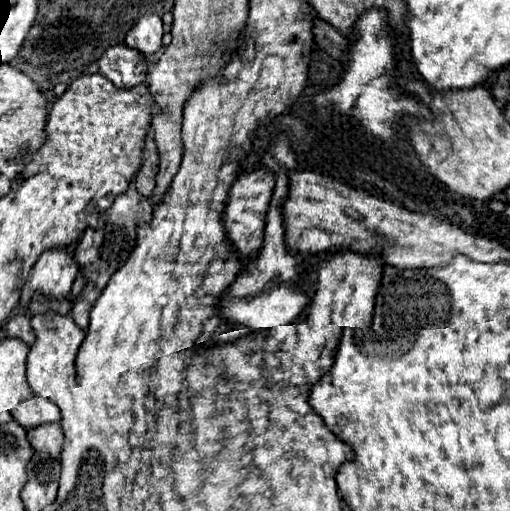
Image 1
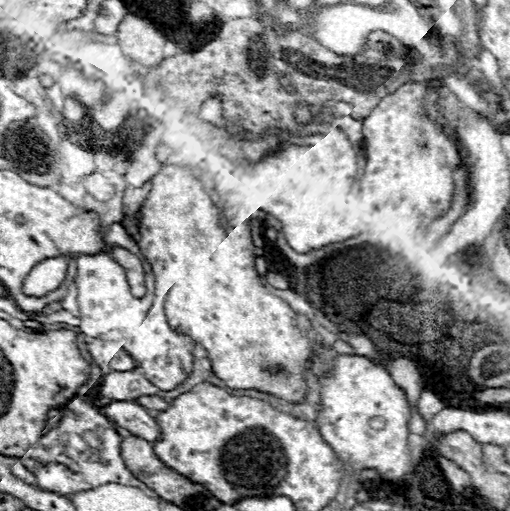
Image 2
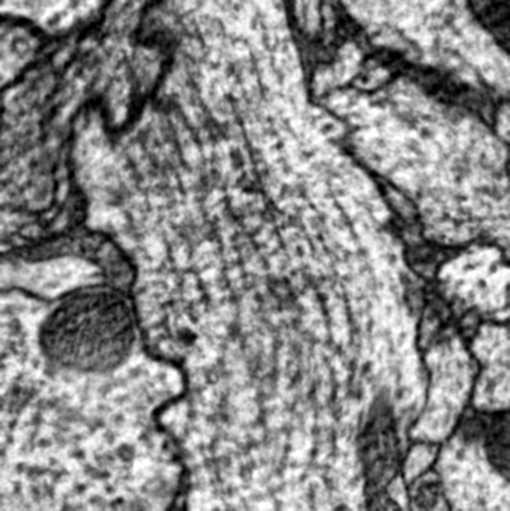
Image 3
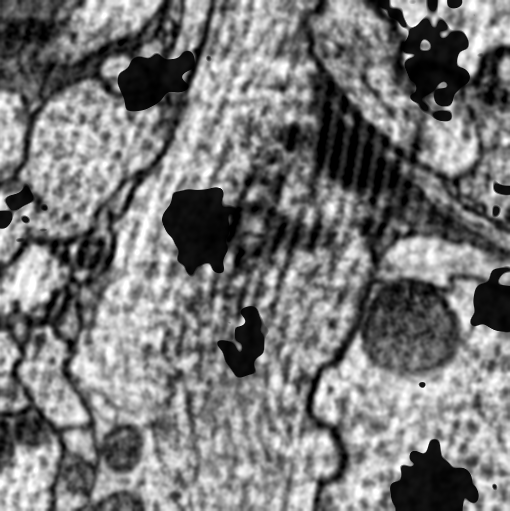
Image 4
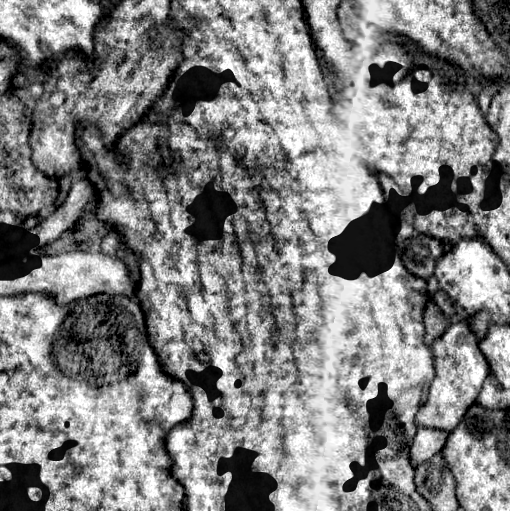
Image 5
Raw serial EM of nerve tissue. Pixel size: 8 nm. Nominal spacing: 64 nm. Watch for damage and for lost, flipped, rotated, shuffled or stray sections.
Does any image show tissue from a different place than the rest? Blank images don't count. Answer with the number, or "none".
2

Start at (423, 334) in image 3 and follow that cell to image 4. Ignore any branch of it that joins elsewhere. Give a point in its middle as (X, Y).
(66, 325)

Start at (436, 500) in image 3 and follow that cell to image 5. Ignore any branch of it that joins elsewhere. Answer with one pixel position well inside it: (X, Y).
(433, 480)

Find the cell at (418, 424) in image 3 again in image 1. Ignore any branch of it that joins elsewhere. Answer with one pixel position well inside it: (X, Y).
(50, 366)

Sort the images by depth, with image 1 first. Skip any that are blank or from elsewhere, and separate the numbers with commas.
1, 4, 5, 3

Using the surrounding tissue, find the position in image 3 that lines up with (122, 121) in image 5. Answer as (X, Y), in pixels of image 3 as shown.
(125, 118)

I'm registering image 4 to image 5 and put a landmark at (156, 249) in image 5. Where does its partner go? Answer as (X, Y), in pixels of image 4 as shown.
(356, 237)

